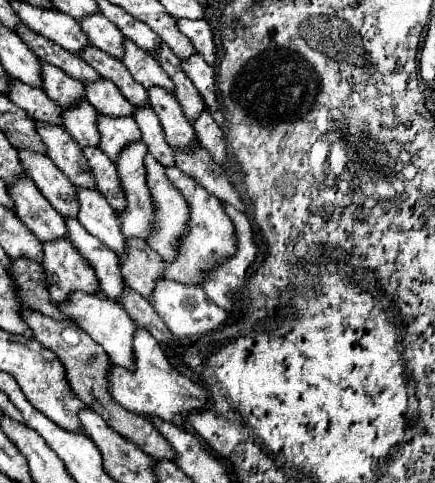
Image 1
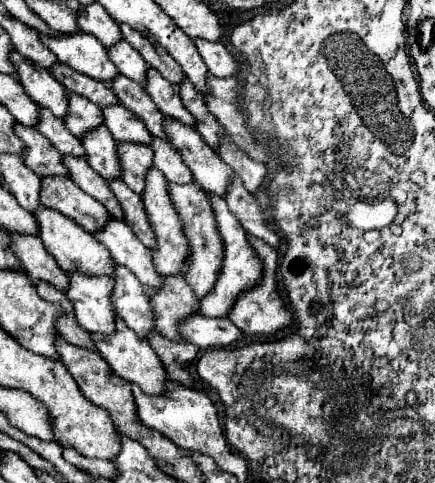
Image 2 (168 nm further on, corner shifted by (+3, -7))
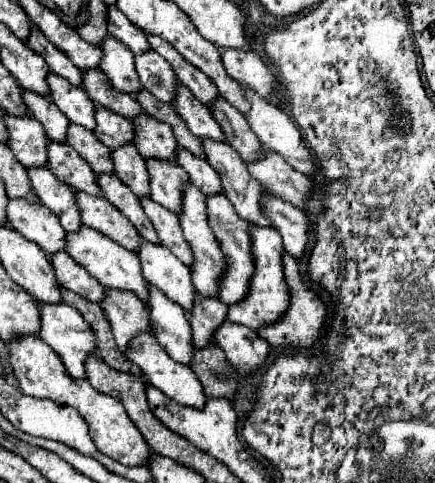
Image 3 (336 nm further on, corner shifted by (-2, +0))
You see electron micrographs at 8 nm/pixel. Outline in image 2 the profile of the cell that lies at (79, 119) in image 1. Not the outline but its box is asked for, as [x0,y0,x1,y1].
[82,126,122,180]

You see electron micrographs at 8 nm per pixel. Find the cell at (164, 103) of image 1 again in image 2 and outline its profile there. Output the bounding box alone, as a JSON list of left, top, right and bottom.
[166,118,232,196]

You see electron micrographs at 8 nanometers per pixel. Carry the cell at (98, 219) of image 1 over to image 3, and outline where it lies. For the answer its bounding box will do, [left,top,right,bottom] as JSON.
[135,239,195,311]

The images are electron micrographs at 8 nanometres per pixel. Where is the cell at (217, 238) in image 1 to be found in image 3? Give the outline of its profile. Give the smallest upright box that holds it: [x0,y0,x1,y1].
[227,225,289,331]

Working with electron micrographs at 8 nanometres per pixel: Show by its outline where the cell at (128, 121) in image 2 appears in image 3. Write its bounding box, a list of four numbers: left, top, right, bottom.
[133,113,179,159]

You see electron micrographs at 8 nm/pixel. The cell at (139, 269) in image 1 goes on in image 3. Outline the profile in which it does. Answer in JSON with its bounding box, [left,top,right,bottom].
[189,293,227,347]

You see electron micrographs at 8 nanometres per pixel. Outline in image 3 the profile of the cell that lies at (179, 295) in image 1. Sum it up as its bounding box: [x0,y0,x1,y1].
[213,321,271,373]

